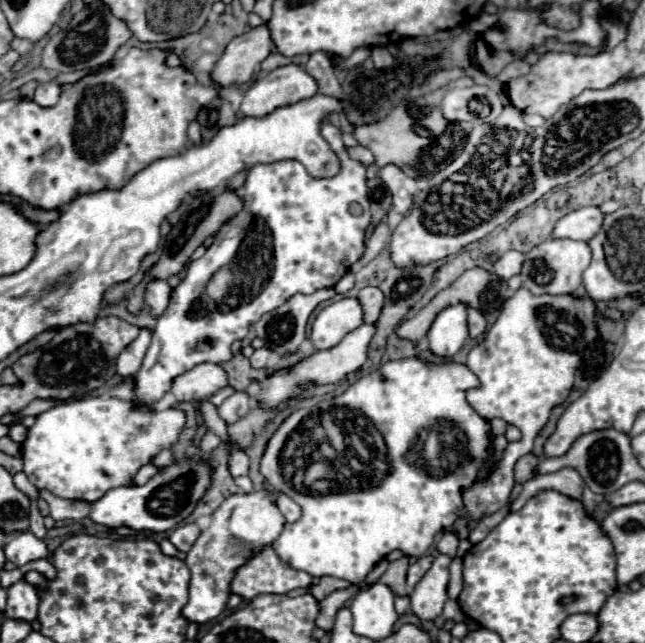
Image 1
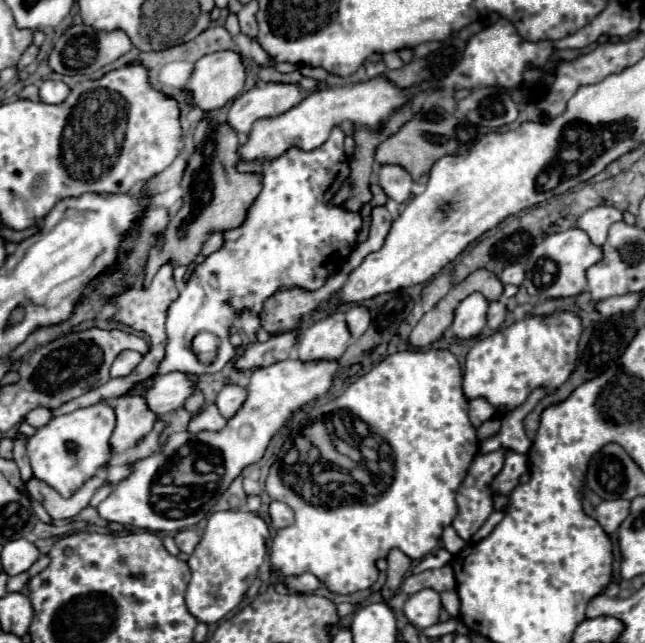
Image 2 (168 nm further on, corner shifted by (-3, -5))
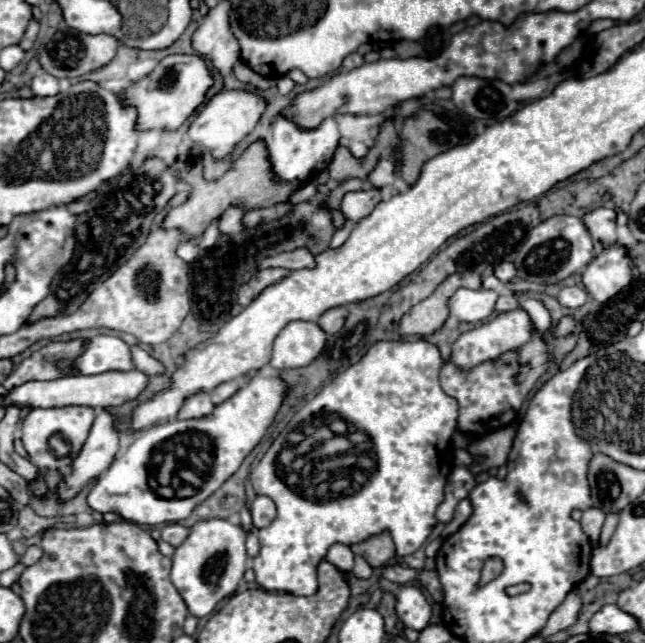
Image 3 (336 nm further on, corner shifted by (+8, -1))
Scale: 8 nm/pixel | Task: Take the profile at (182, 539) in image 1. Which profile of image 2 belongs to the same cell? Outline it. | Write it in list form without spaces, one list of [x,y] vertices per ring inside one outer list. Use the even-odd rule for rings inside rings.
[[[186,528],[186,530],[180,530],[180,532],[176,532],[174,540],[176,540],[176,546],[178,546],[182,552],[186,552],[186,554],[192,554],[192,550],[196,548],[196,544],[200,542],[200,534],[198,534],[196,530],[190,530],[190,528]]]

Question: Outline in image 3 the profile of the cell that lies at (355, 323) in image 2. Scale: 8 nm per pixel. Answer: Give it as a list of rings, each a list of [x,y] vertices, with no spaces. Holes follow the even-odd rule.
[[[337,306],[337,308],[333,308],[333,310],[327,310],[327,312],[319,318],[319,326],[321,326],[327,334],[337,334],[337,332],[343,328],[345,320],[347,320],[347,308]]]

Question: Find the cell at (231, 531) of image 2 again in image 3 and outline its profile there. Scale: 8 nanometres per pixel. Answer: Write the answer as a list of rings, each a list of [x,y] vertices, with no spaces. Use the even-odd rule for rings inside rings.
[[[223,518],[201,520],[191,528],[187,540],[173,554],[171,582],[183,596],[189,614],[193,614],[195,618],[203,618],[209,616],[223,598],[231,596],[237,590],[239,582],[243,580],[245,568],[245,530]]]

